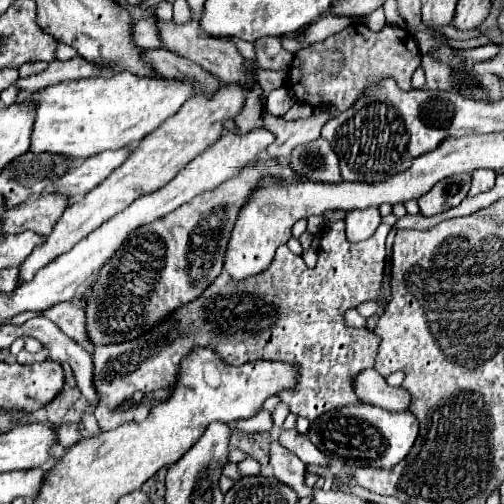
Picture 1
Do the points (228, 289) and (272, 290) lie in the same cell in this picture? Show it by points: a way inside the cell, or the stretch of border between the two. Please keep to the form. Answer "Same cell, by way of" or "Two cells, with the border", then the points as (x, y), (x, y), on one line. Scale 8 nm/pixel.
Same cell, by way of (250, 289)

